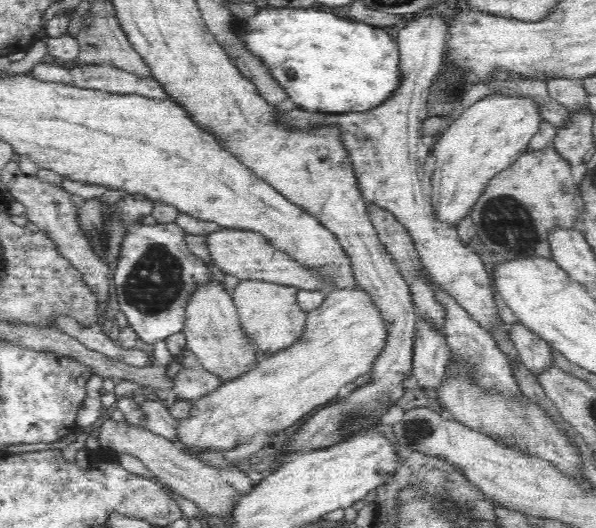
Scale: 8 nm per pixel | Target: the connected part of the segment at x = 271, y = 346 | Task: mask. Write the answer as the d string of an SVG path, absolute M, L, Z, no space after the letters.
M242 280L231 293L236 305L242 329L252 343L263 353L264 357L275 356L276 353L298 342L303 336L307 324L307 312L297 303L299 288L259 280Z

